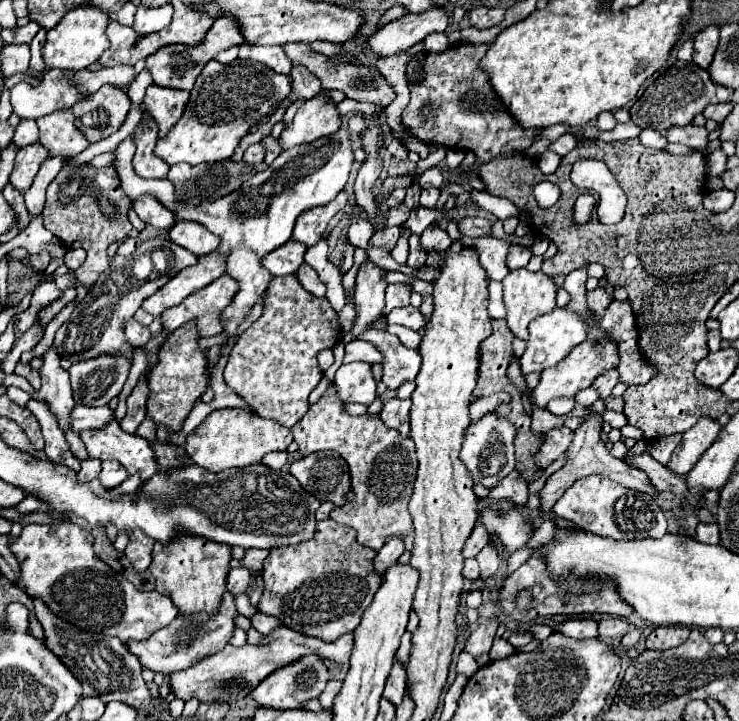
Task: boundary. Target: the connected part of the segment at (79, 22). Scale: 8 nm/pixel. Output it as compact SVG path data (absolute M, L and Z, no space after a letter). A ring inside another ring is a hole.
M79 5L71 9L59 25L47 33L47 41L41 49L47 69L85 69L87 65L95 63L103 51L109 47L109 39L105 35L105 29L109 25L109 13L101 11L93 5Z

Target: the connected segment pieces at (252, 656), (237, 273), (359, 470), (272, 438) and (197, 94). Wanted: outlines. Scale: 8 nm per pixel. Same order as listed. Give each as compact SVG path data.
M277 627L269 635L265 635L263 641L257 645L233 647L227 643L227 647L223 647L221 651L217 651L211 657L205 657L195 667L189 667L187 671L173 673L171 687L173 687L173 695L183 701L197 697L199 701L235 703L235 701L243 699L245 695L249 695L261 683L261 679L265 679L267 675L271 675L279 667L285 667L287 663L299 661L303 655L313 653L313 655L321 655L321 659L329 659L329 661L343 665L343 663L349 663L351 649L353 649L353 633L347 633L347 635L339 637L337 641L327 643L323 639L315 639L315 637L297 633L289 627Z
M341 127L335 135L315 139L311 143L291 147L283 151L265 171L257 173L249 181L243 183L239 191L233 191L227 197L221 197L217 201L205 201L197 207L185 205L175 199L171 181L147 181L139 179L133 171L132 159L135 154L135 143L131 137L127 137L115 151L117 159L113 167L117 173L121 173L121 187L129 195L131 201L139 199L141 195L149 193L157 197L167 209L175 211L179 219L189 219L205 225L211 233L221 235L221 247L219 253L227 255L227 275L237 279L239 293L235 295L231 307L223 311L225 331L229 337L237 331L237 325L249 315L251 307L257 303L259 295L269 287L271 273L261 267L261 257L271 253L273 249L281 247L287 239L291 239L291 231L295 225L295 219L311 209L325 205L337 197L337 193L345 187L351 165L353 165L353 141L345 127Z
M329 385L323 397L309 407L301 421L293 425L293 435L301 455L331 449L347 461L355 497L347 505L335 507L331 511L331 519L353 527L361 545L377 551L389 537L405 537L413 529L407 503L411 499L417 473L417 457L415 443L411 443L409 437L401 437L399 431L387 427L379 415L349 415L343 409L343 401L339 399L335 385Z
M219 409L203 419L203 423L187 437L187 457L213 473L225 471L229 467L247 467L261 463L263 455L269 451L285 451L293 441L291 429L283 427L277 421L263 419L245 409Z
M213 59L199 73L183 117L165 139L157 141L155 155L165 159L169 165L199 165L229 159L251 127L271 115L289 93L291 79L275 73L263 63L235 59L229 65L221 65Z

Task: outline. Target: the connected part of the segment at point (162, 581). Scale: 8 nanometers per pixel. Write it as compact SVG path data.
M179 535L179 539L175 539L175 543L167 543L167 547L163 547L163 543L153 545L153 561L149 569L157 579L155 589L171 597L171 601L179 609L179 615L191 615L201 611L215 613L221 603L221 595L225 593L229 561L231 547L209 539L199 539L195 535Z

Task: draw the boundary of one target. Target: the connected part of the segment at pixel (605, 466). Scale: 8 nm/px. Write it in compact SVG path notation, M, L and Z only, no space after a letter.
M591 413L591 415L587 415L587 419L573 431L571 447L567 447L567 451L565 451L565 457L567 457L565 465L563 465L557 473L553 473L553 475L547 479L545 487L541 489L541 495L539 495L539 497L541 497L541 507L539 507L541 513L551 511L553 505L557 503L557 499L563 497L563 493L565 493L579 477L587 477L587 475L593 475L593 473L599 473L599 475L609 477L609 479L615 479L615 481L621 483L623 487L629 487L629 489L635 489L635 491L643 491L643 493L653 495L653 497L657 495L657 491L649 485L649 477L647 477L643 471L633 469L633 467L629 467L627 463L623 463L621 459L615 459L615 457L609 455L609 451L605 449L605 443L601 441L601 425L603 425L601 415L599 415L599 413Z

